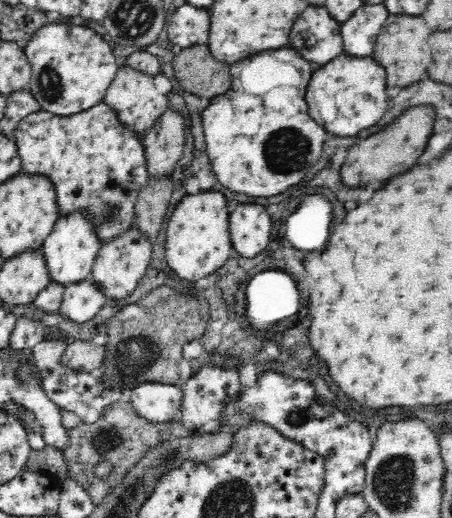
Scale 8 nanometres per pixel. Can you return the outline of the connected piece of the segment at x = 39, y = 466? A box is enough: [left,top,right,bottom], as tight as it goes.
[24,446,71,481]

